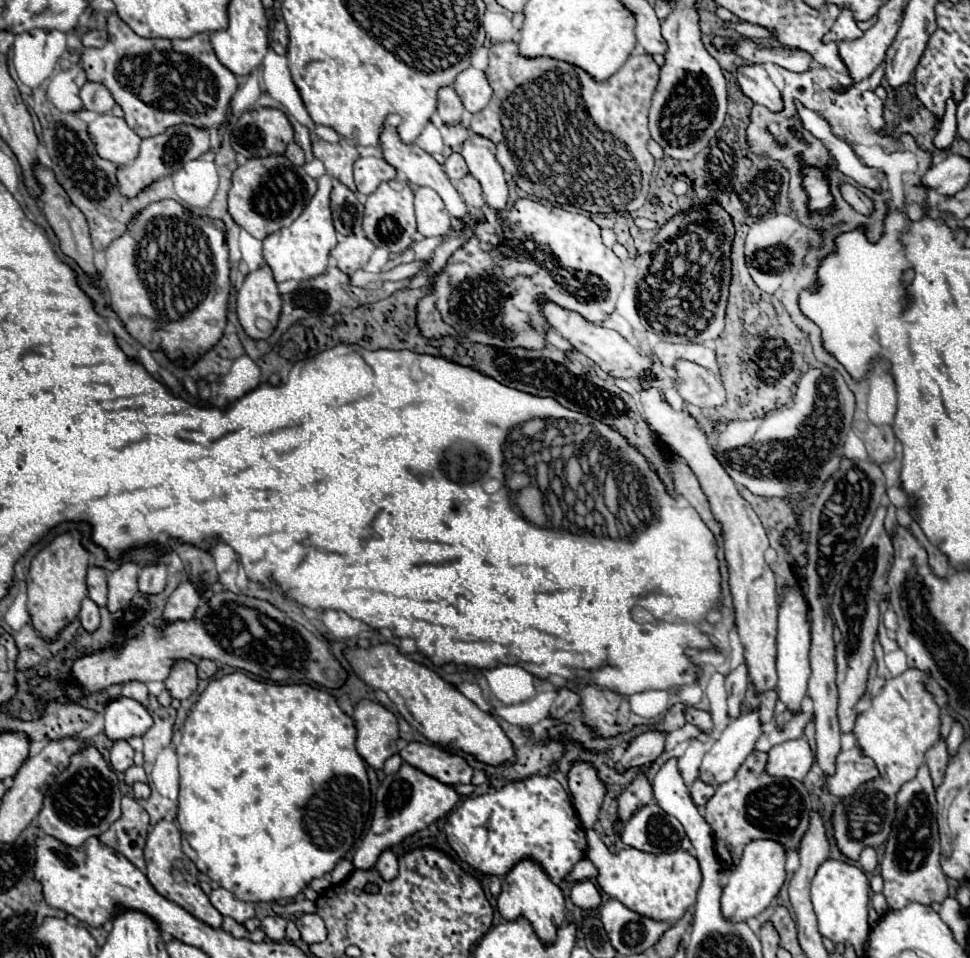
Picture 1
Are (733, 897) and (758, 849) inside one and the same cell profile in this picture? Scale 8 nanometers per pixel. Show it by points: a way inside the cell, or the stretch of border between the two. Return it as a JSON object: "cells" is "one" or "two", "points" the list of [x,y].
{"cells":"one","points":[[742,896],[748,853]]}

